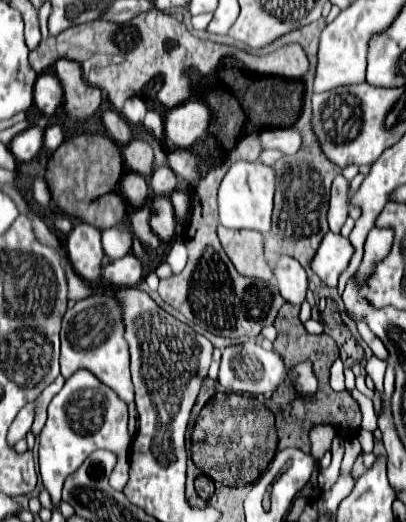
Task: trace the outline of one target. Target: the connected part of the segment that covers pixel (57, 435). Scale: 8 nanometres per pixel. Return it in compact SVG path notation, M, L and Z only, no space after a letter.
M80 370L74 372L64 388L52 398L48 406L48 420L38 436L40 448L40 476L44 488L50 492L54 504L60 502L60 492L66 476L76 472L80 464L94 452L94 450L110 450L116 452L118 464L110 476L110 486L114 490L122 490L124 482L128 482L128 448L132 436L128 432L128 406L116 396L116 392L108 390L92 372Z

